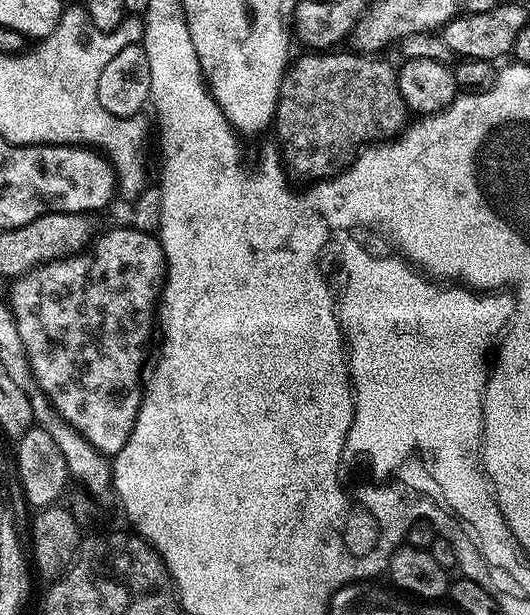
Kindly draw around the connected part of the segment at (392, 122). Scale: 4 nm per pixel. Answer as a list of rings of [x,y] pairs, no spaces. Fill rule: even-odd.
[[[312,50],[308,56],[291,61],[280,83],[280,97],[276,103],[274,129],[284,143],[282,159],[293,173],[305,176],[305,181],[326,180],[344,171],[352,163],[358,149],[369,142],[391,140],[404,131],[410,120],[402,90],[398,86],[398,72],[384,60],[375,60],[375,55],[359,56],[344,50]]]

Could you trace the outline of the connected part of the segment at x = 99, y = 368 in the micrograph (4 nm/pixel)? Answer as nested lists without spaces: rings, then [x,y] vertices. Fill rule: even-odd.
[[[125,226],[125,228],[114,228],[106,236],[95,243],[96,250],[92,256],[89,254],[73,255],[67,259],[57,259],[35,268],[24,276],[21,276],[11,286],[12,288],[12,320],[20,332],[22,346],[28,355],[29,364],[32,366],[34,375],[41,386],[41,390],[49,397],[62,416],[74,428],[84,436],[86,442],[93,446],[108,458],[114,458],[126,446],[130,434],[134,430],[134,422],[140,413],[140,397],[142,395],[142,372],[140,367],[148,356],[148,331],[154,328],[154,307],[160,297],[160,290],[164,287],[166,265],[164,262],[164,251],[160,241],[153,233],[140,233],[138,229]]]

